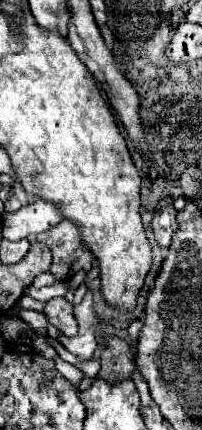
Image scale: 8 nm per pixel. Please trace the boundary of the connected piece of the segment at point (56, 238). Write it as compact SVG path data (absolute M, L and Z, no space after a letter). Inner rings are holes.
M59 222L57 226L49 228L45 232L47 238L43 238L43 234L37 236L39 242L47 244L51 254L53 254L53 262L51 262L51 274L55 276L55 280L59 282L67 282L75 272L85 270L89 272L93 266L93 256L91 252L81 244L81 236L75 224L71 222Z

